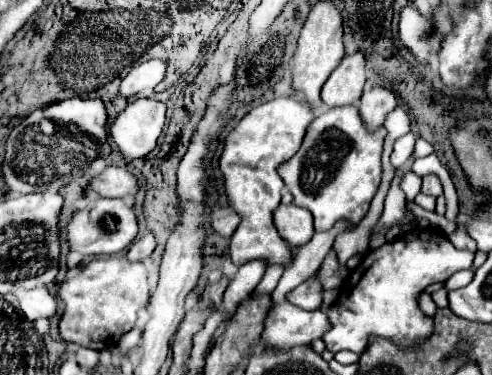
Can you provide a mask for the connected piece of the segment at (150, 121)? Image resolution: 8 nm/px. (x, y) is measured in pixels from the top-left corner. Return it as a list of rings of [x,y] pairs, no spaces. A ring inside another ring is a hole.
[[[133,100],[109,126],[109,136],[125,160],[147,156],[165,124],[165,104],[157,100]]]

